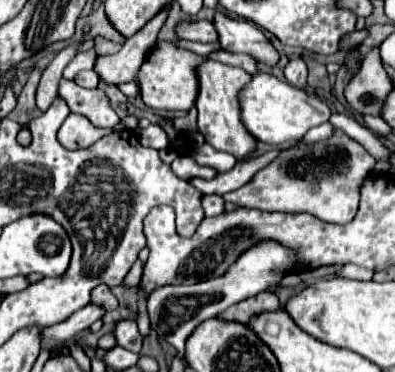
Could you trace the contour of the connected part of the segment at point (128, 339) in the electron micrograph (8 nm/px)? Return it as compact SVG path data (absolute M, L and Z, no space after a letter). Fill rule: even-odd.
M131 319L117 321L115 327L113 327L113 335L115 335L117 345L121 345L121 347L133 351L133 353L139 353L139 349L141 349L141 333L139 333L135 321L131 321Z

